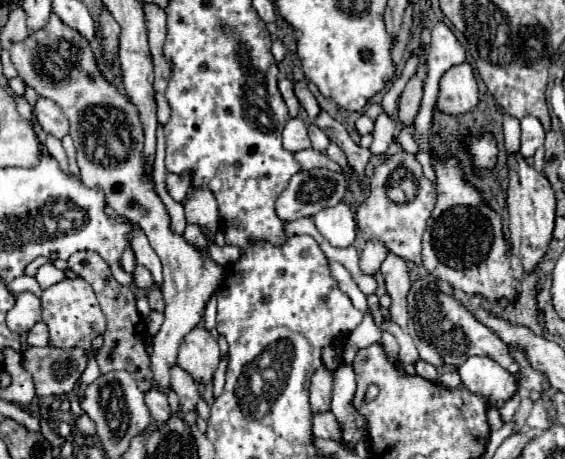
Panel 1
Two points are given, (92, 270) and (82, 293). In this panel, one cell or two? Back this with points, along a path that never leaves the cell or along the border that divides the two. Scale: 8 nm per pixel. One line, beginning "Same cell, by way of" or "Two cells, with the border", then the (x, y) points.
Two cells, with the border (79, 276), (90, 284), (98, 298), (98, 303), (100, 303), (104, 315), (106, 315), (107, 325), (104, 336)

